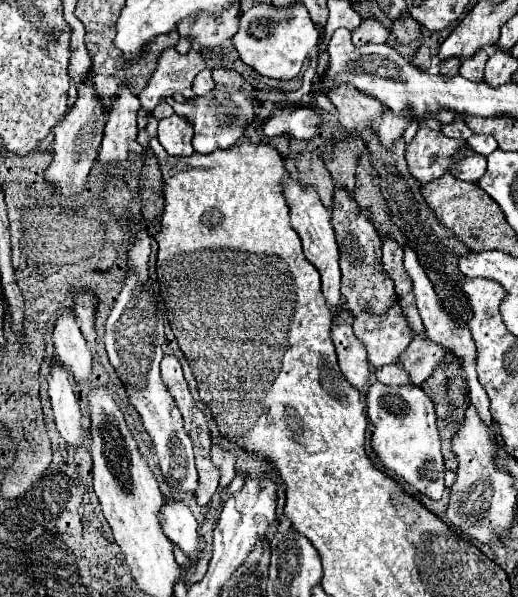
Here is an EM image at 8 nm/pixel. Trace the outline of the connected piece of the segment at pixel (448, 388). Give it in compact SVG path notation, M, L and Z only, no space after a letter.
M448 351L448 363L432 375L432 379L426 379L422 383L422 391L432 399L438 415L438 431L442 441L442 455L444 465L448 469L454 469L454 457L452 457L452 435L456 433L456 427L464 419L464 403L466 403L466 379L460 361L454 357L452 351Z

